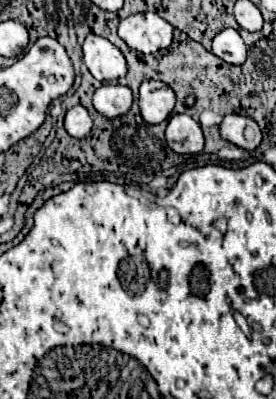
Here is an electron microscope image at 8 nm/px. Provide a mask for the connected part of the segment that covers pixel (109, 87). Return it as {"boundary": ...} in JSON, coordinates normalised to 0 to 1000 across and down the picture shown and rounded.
{"boundary":[[[377,211],[341,231],[341,271],[384,296],[420,296],[478,266],[478,226],[435,211]]]}

